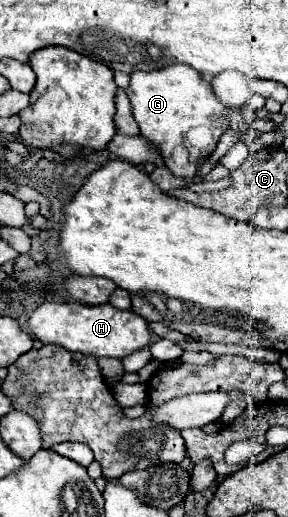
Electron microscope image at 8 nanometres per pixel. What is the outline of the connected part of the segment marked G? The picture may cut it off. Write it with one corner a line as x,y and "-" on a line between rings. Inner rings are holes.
172,64
152,72
132,72
126,94
132,102
140,134
160,150
168,170
180,178
198,176
204,158
214,152
228,128
226,106
216,100
210,84
192,66

